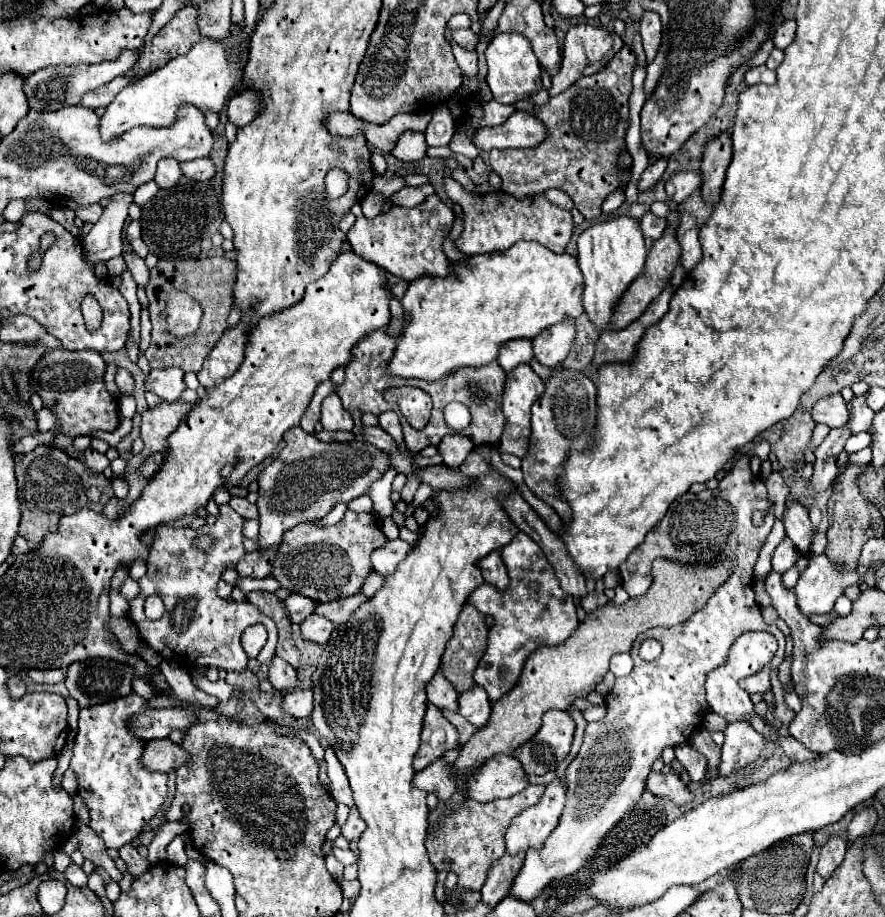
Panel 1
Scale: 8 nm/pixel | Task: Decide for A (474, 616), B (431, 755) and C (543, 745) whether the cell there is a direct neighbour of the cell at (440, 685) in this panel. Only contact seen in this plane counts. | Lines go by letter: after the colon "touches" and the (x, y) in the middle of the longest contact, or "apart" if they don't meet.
A: touches (448, 682)
B: touches (435, 705)
C: apart

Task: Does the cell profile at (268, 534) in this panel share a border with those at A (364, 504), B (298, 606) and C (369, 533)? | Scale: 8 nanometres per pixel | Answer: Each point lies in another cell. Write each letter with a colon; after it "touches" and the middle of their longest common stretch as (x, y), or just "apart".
A: touches (356, 497)
B: apart
C: touches (293, 527)

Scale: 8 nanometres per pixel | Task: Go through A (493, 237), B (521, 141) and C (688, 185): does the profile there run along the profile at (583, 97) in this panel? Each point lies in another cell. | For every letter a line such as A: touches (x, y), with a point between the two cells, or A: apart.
A: touches (517, 197)
B: touches (526, 147)
C: apart

